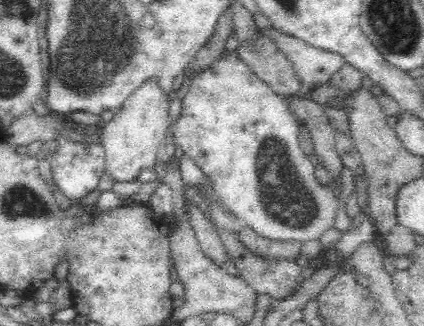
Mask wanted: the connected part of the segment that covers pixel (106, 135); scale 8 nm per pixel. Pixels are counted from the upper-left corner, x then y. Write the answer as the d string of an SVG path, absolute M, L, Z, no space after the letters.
M154 81L136 89L124 105L104 123L98 138L106 150L106 175L112 183L133 182L144 168L155 167L158 153L169 139L168 107L171 96L161 92Z

